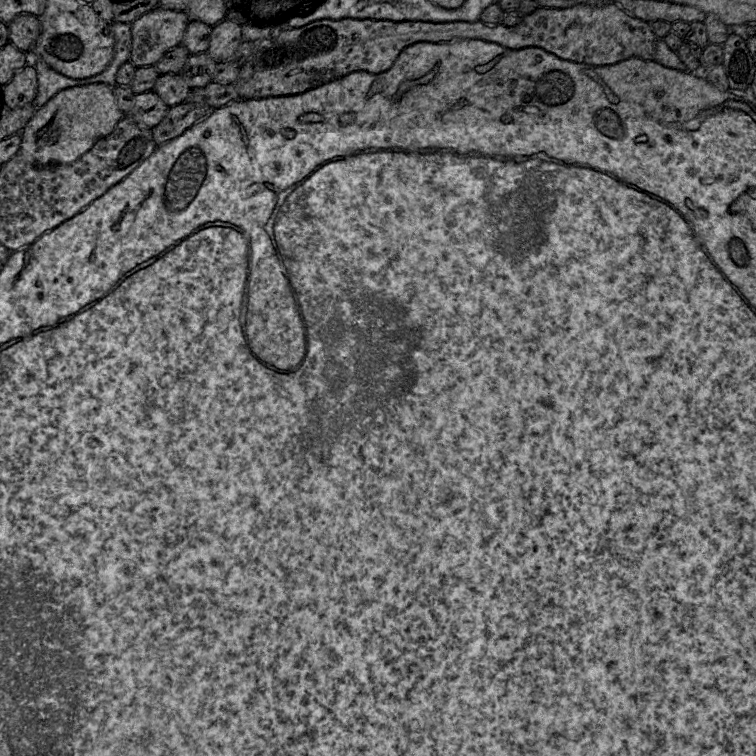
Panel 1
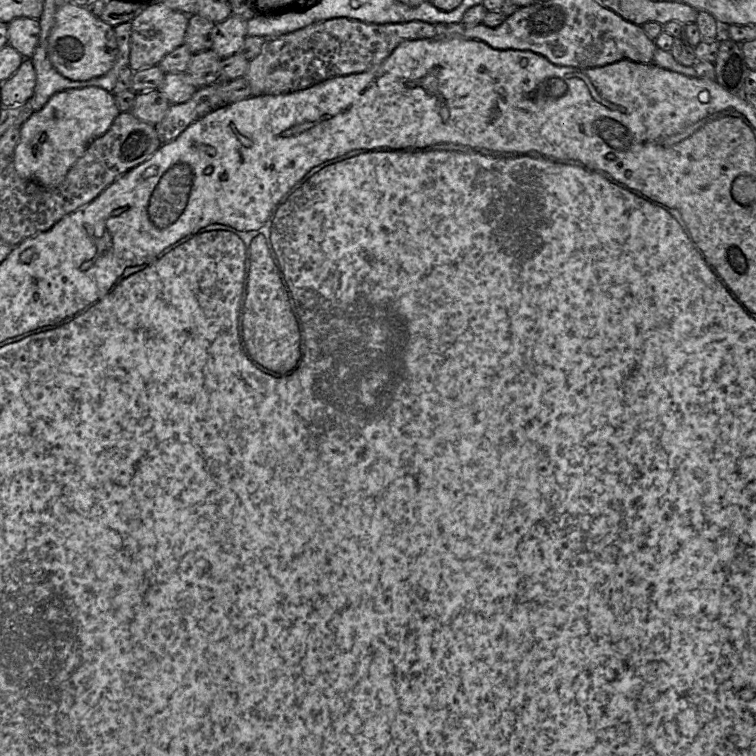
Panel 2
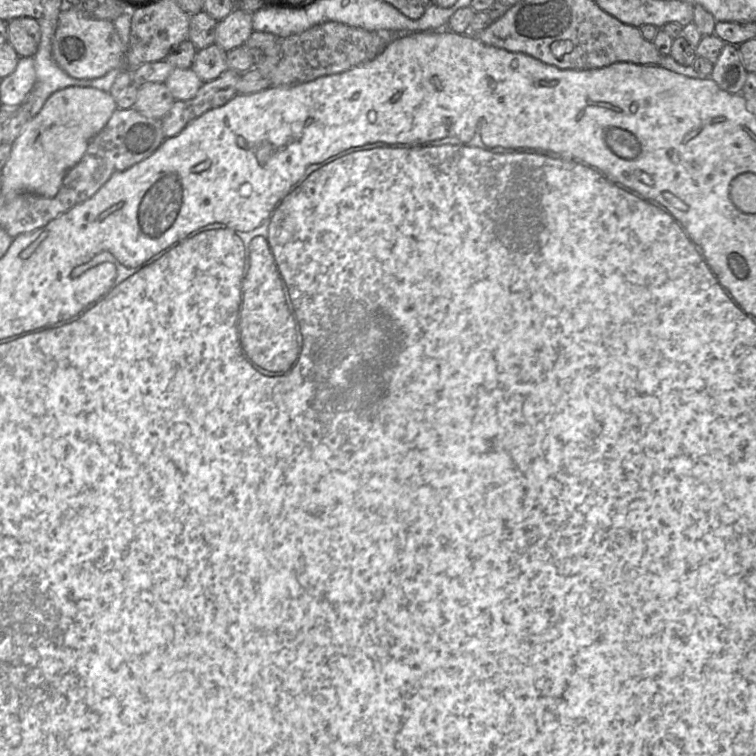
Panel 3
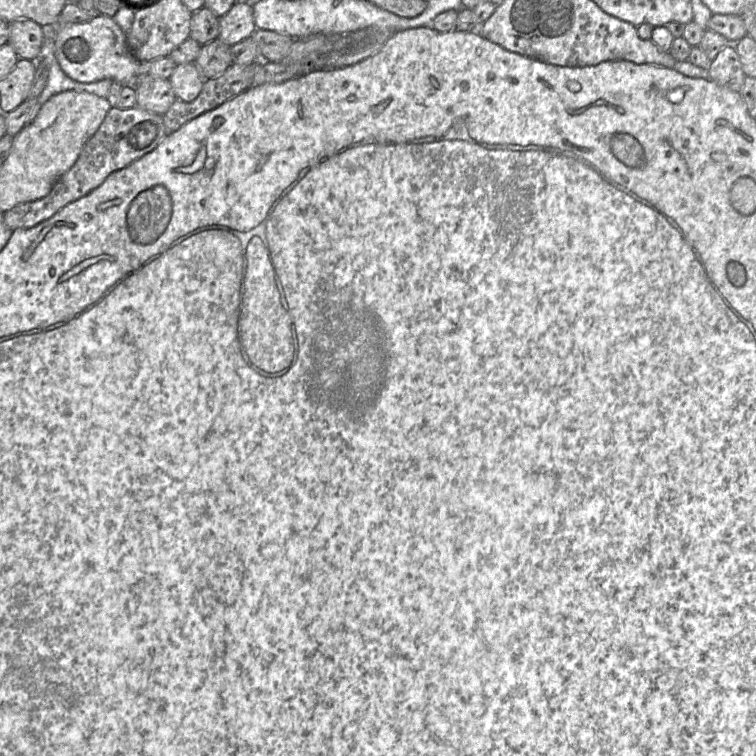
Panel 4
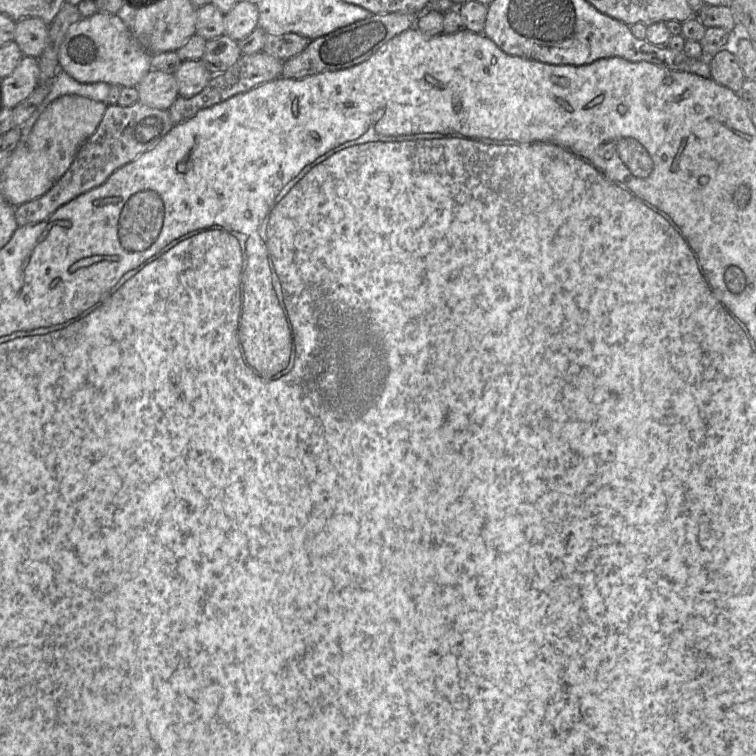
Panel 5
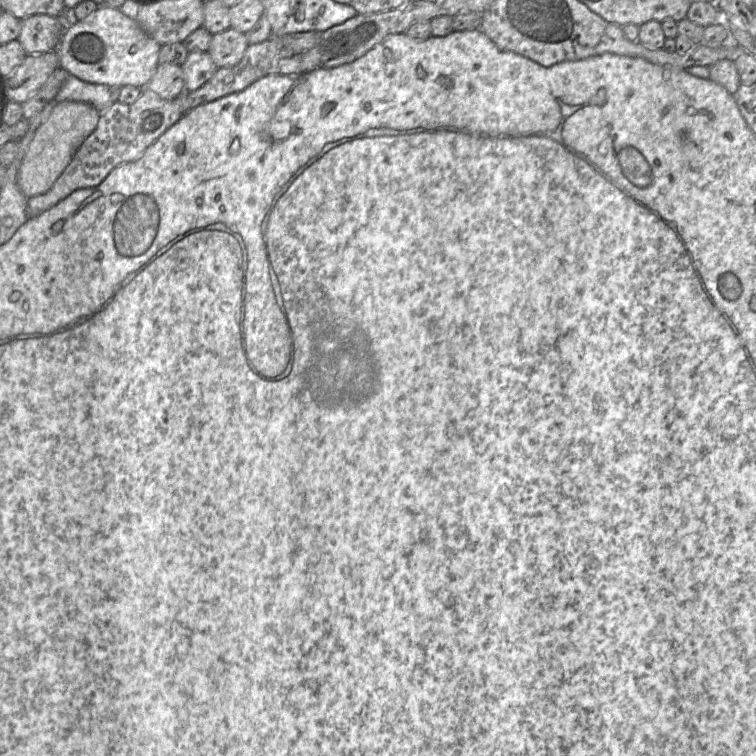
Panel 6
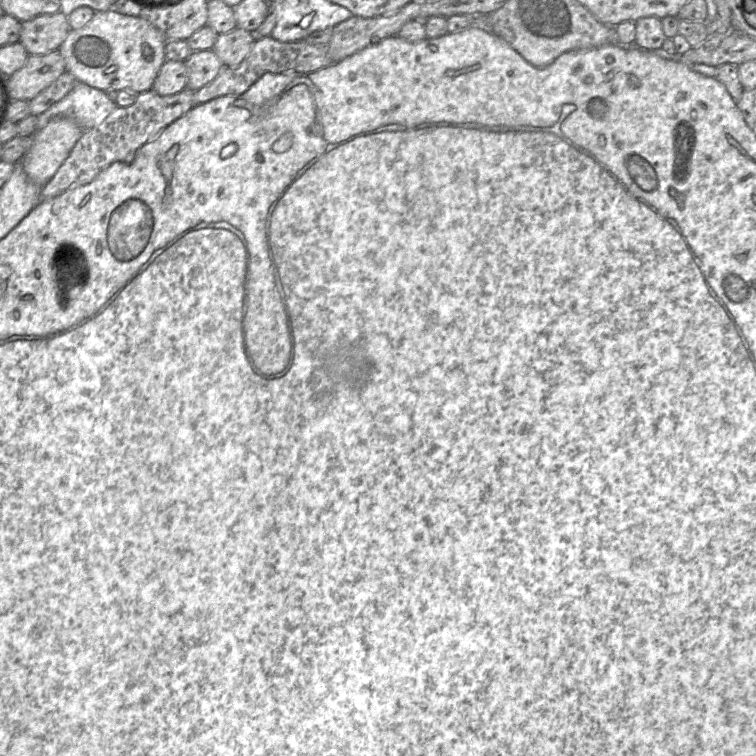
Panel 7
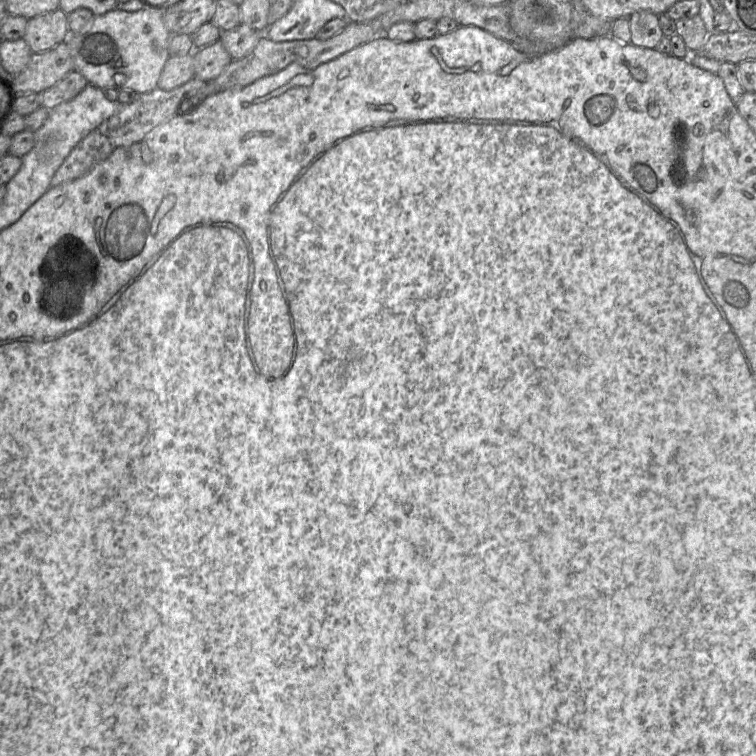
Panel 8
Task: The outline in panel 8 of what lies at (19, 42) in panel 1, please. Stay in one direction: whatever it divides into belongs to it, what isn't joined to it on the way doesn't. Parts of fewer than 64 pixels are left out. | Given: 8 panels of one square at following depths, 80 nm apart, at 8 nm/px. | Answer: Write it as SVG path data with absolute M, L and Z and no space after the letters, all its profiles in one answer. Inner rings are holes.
M61 9L28 19L23 39L33 53L48 51L70 35L68 15Z

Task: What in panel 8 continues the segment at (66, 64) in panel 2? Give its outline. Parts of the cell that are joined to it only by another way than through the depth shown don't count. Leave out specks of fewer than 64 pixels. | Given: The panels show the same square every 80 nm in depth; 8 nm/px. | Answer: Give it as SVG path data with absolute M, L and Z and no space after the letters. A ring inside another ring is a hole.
M143 7L136 12L113 9L95 16L83 30L72 33L66 42L74 69L100 89L131 89L137 94L158 88L164 65L170 57L168 43L171 33L165 26L162 12Z

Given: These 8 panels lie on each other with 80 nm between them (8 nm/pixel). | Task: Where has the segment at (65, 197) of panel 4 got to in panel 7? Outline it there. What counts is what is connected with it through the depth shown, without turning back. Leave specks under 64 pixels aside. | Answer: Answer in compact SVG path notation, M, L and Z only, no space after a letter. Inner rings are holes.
M185 88L176 94L162 96L149 90L138 94L131 106L116 106L100 125L84 130L56 174L42 187L41 201L52 199L71 188L90 183L115 162L131 162L141 146L194 107L194 92Z

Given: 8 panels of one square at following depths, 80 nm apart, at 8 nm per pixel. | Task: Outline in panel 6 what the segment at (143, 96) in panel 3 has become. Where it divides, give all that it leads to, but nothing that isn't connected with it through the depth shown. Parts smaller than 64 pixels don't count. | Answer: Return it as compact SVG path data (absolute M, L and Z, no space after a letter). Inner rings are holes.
M159 64L145 87L163 99L175 99L185 92L185 76L178 65Z

